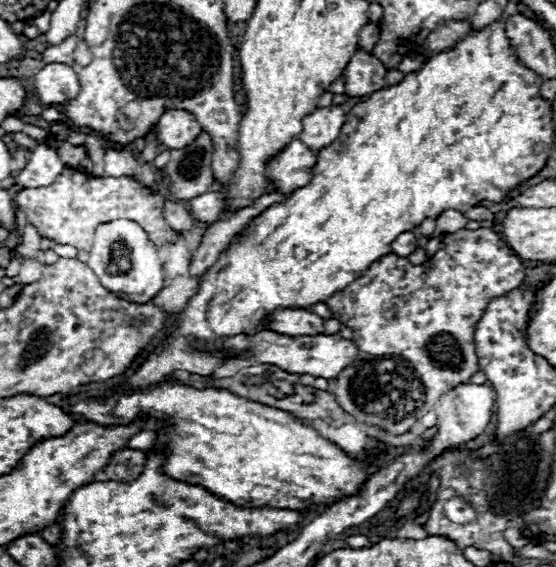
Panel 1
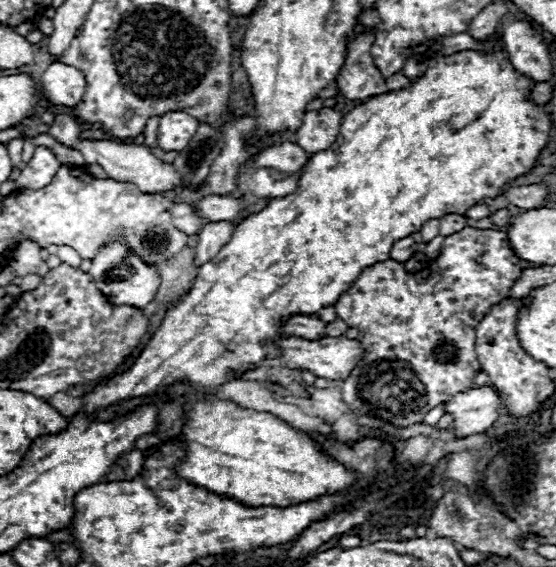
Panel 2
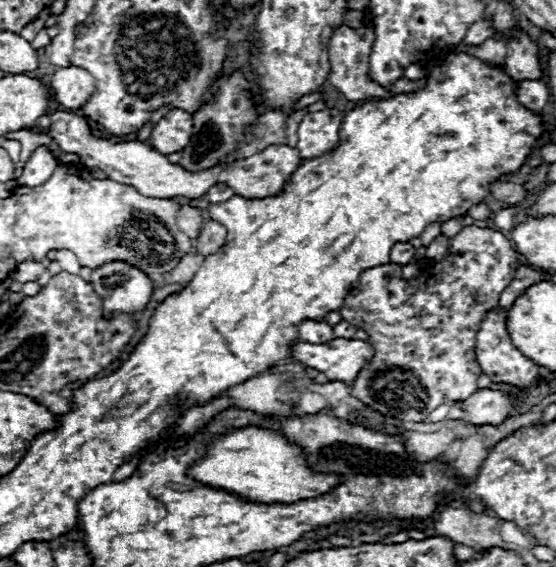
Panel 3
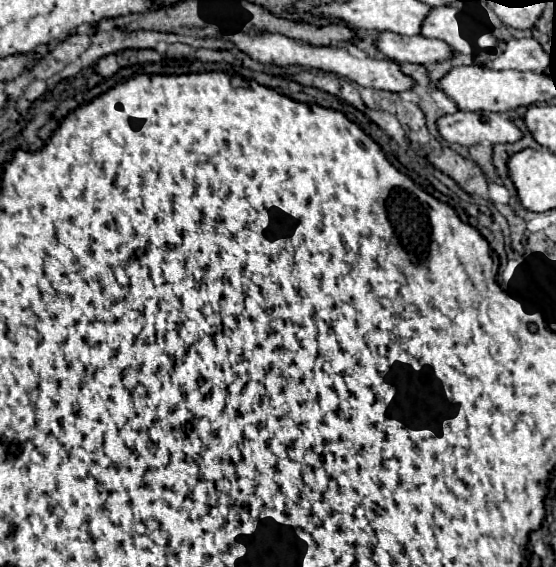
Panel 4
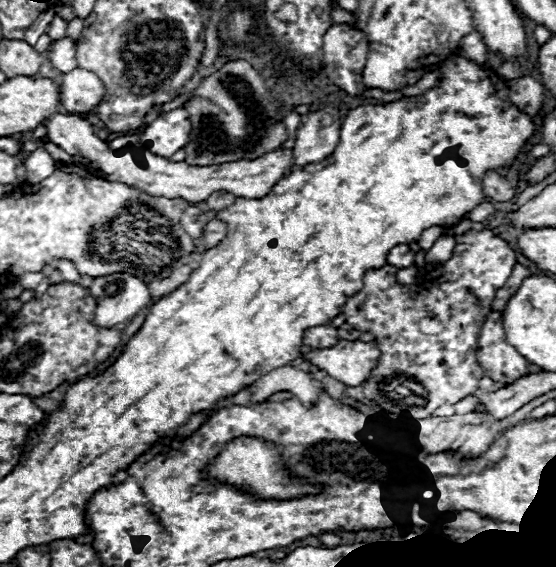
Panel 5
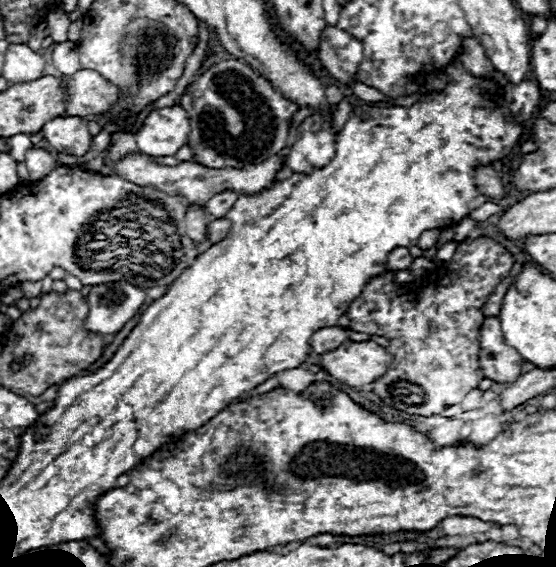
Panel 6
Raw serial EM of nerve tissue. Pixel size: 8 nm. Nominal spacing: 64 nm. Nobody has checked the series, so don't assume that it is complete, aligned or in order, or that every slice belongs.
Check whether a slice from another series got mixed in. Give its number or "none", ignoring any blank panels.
4

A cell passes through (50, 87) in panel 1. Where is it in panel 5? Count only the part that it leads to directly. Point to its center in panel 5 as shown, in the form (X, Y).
(80, 91)

